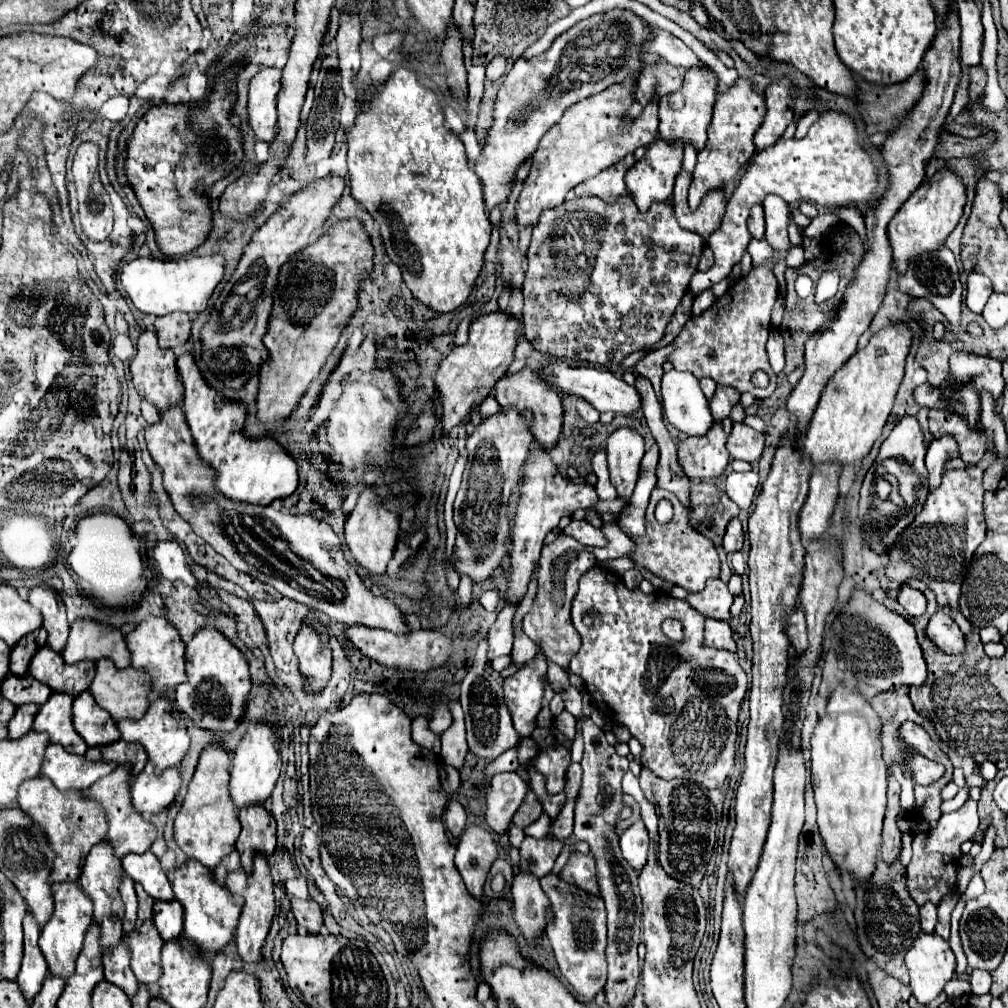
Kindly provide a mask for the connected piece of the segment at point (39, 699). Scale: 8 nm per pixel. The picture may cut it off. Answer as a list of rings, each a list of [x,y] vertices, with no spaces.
[[[11,674],[1,682],[1,694],[15,706],[21,704],[43,706],[51,696],[49,688],[45,688],[45,684],[41,684],[39,680],[33,680],[31,676],[25,676],[25,680],[17,680],[17,676]]]

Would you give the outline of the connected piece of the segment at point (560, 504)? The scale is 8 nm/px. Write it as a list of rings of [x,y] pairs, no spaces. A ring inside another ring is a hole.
[[[539,446],[531,448],[531,456],[527,458],[527,464],[525,464],[525,482],[521,490],[521,500],[519,500],[517,516],[513,522],[511,574],[509,574],[509,590],[505,594],[507,602],[519,602],[525,596],[529,578],[533,574],[533,566],[537,564],[541,548],[543,548],[543,540],[559,524],[559,520],[563,516],[571,516],[577,508],[589,508],[597,500],[599,498],[593,486],[585,482],[575,484],[575,482],[565,480],[545,450],[541,450]]]

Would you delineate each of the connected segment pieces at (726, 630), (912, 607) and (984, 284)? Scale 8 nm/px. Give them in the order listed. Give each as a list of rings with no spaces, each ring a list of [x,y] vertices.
[[[707,618],[705,620],[705,646],[725,648],[725,650],[735,652],[735,640],[733,640],[733,632],[729,624],[723,620]]]
[[[905,584],[899,590],[899,604],[907,610],[909,616],[915,616],[917,618],[917,616],[921,616],[925,612],[927,600],[925,600],[925,596],[923,596],[921,590],[915,590],[915,588],[911,588],[911,586]]]
[[[971,272],[969,280],[967,280],[967,306],[969,306],[969,310],[981,314],[983,306],[987,304],[991,294],[993,294],[991,280],[983,274]]]

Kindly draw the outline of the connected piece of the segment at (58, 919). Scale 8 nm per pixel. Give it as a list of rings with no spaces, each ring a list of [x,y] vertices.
[[[57,882],[51,886],[51,890],[53,890],[53,900],[55,900],[55,912],[41,930],[39,946],[49,964],[49,974],[55,978],[67,980],[75,972],[77,952],[81,952],[83,936],[93,922],[93,902],[87,900],[81,888],[77,888],[77,882]]]

